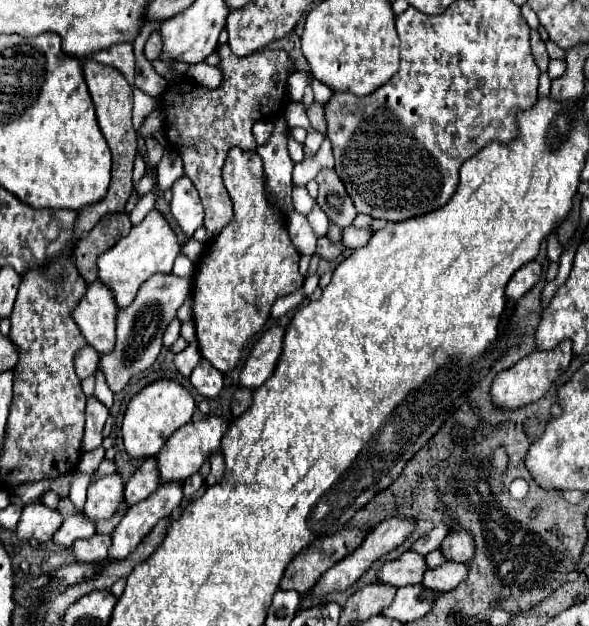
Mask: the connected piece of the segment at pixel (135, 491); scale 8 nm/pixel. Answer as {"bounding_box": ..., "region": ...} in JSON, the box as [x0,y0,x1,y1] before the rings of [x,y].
{"bounding_box":[125,459,159,505],"region":[[[147,459],[139,467],[139,471],[127,481],[127,487],[125,487],[127,505],[135,505],[135,503],[147,499],[159,487],[159,473],[155,473],[155,471],[157,471],[155,459]]]}

